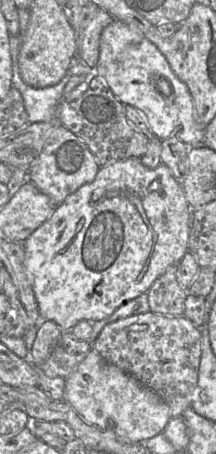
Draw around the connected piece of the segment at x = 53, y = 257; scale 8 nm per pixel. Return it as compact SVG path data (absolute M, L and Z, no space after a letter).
M132 157L101 167L92 182L84 184L57 205L49 218L23 243L25 267L38 304L40 317L54 321L63 331L70 331L81 320L89 322L103 320L124 303L147 293L156 279L165 273L168 268L177 266L188 252L191 213L192 209L186 201L181 182L173 177L166 165L161 163L155 169L148 169L141 163L140 158Z

